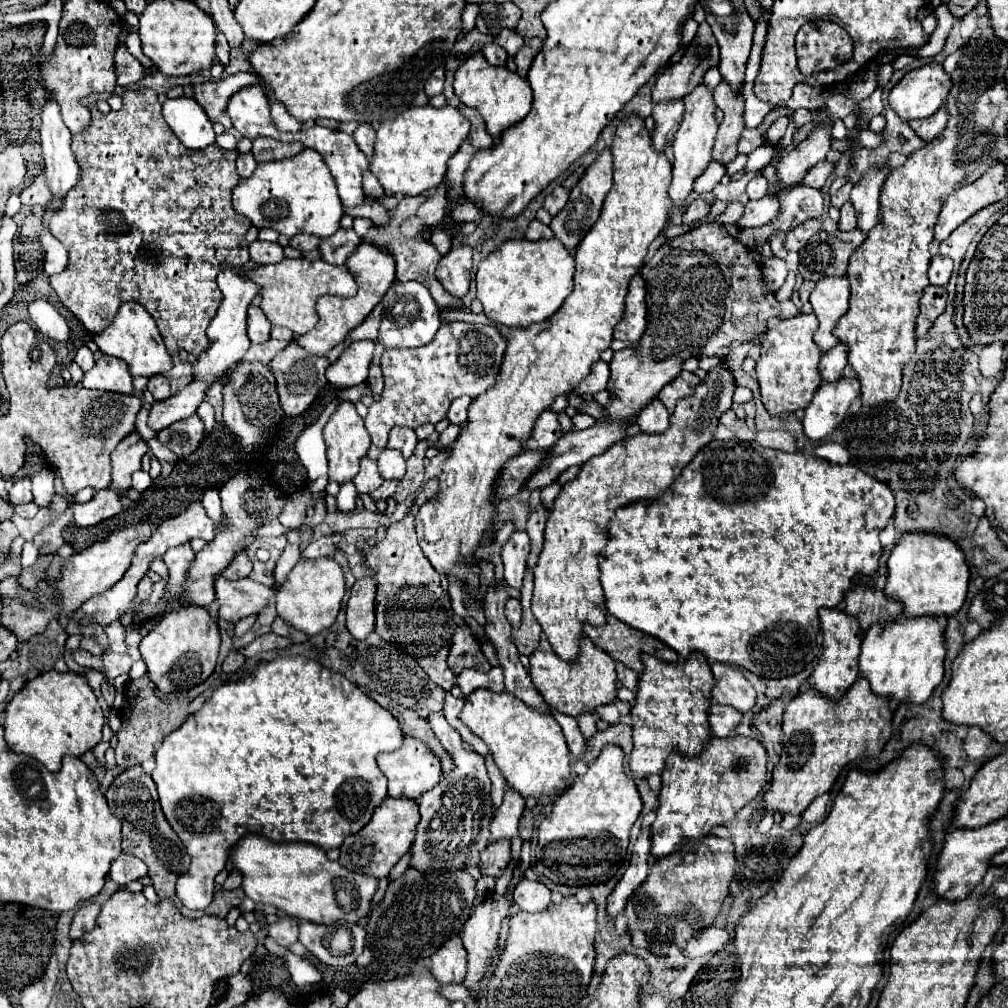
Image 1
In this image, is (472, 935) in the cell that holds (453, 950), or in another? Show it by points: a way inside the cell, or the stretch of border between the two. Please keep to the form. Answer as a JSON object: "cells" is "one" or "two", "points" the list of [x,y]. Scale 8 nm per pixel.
{"cells":"two","points":[[460,937],[462,937],[463,946],[467,951],[468,960],[468,972],[463,985]]}

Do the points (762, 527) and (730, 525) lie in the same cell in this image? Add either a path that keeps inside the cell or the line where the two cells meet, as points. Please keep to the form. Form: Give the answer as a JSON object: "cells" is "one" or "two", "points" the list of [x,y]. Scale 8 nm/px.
{"cells":"one","points":[[754,517],[734,516]]}

